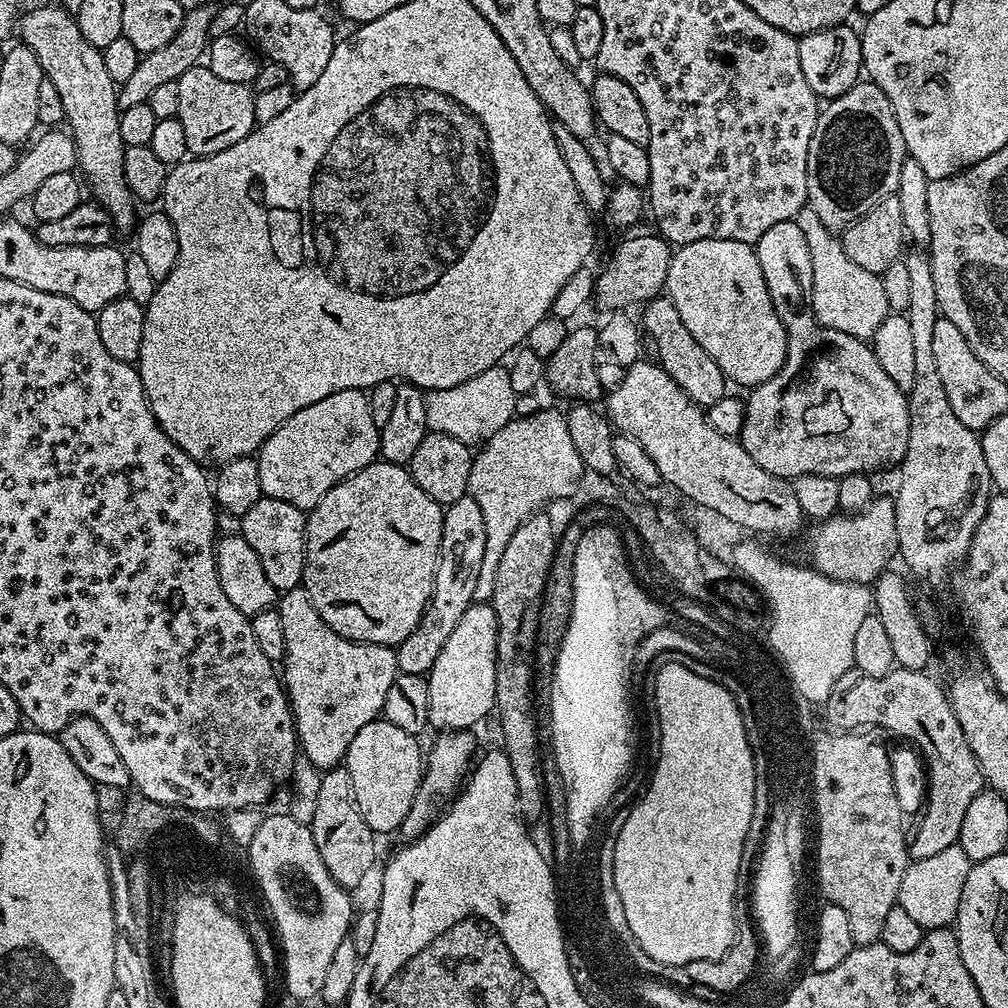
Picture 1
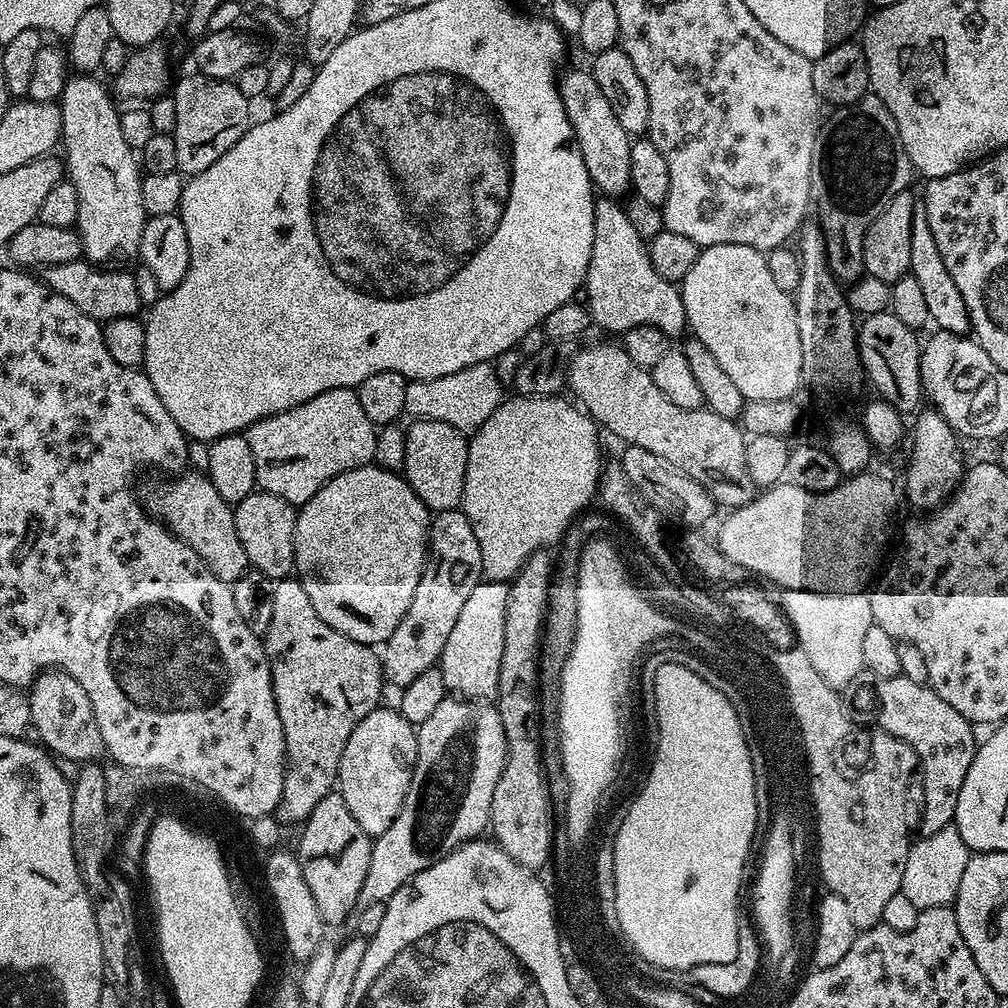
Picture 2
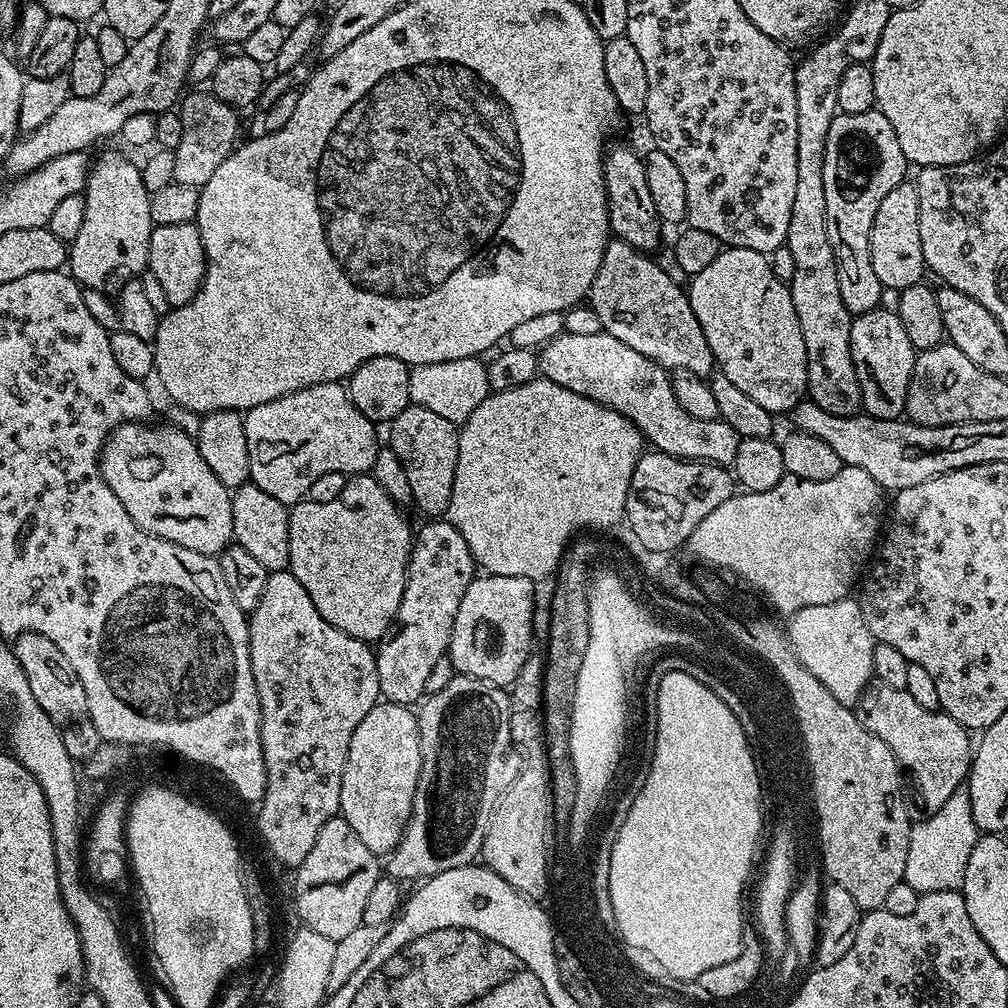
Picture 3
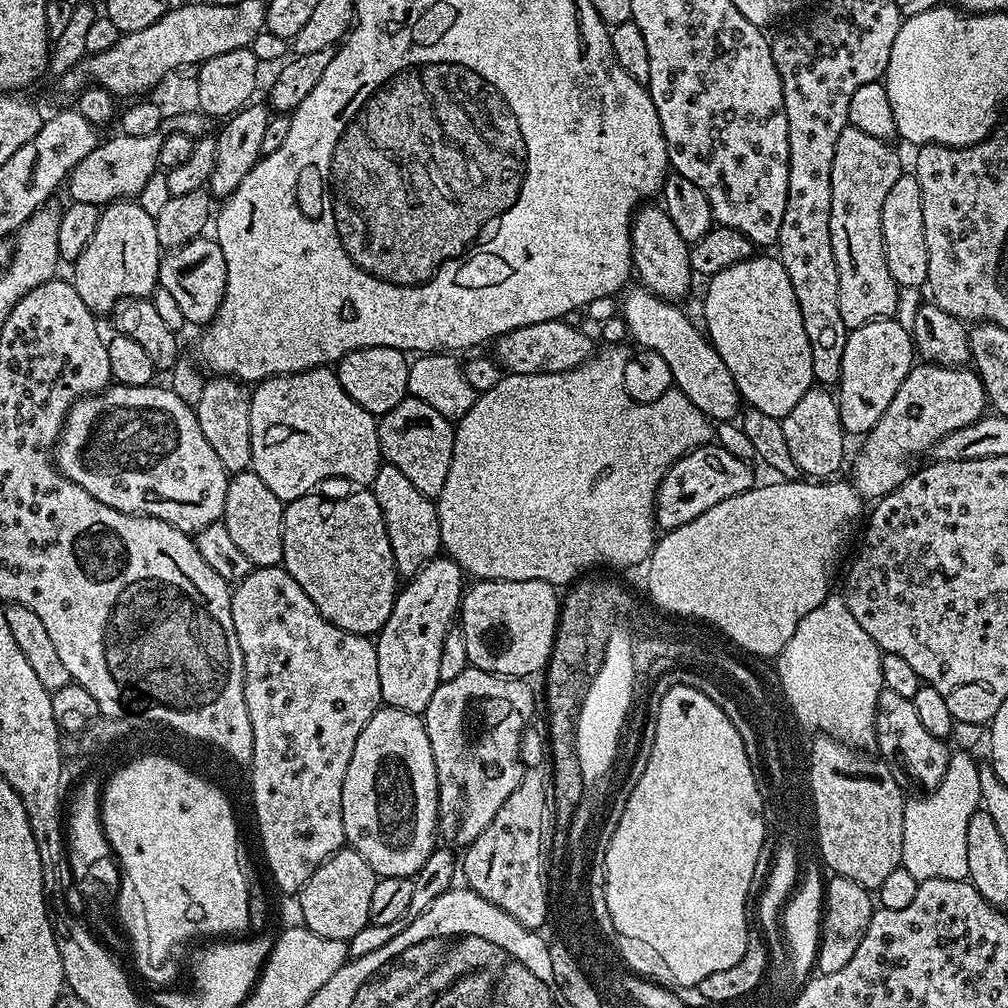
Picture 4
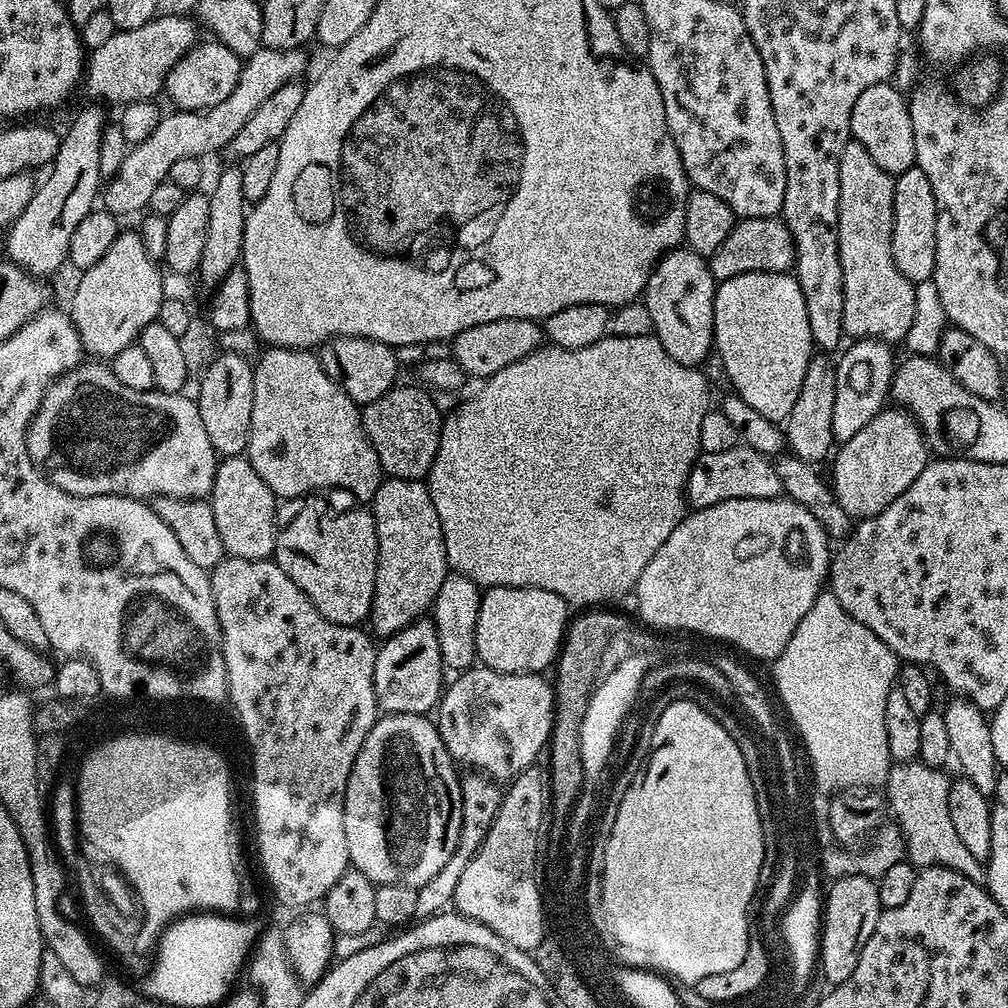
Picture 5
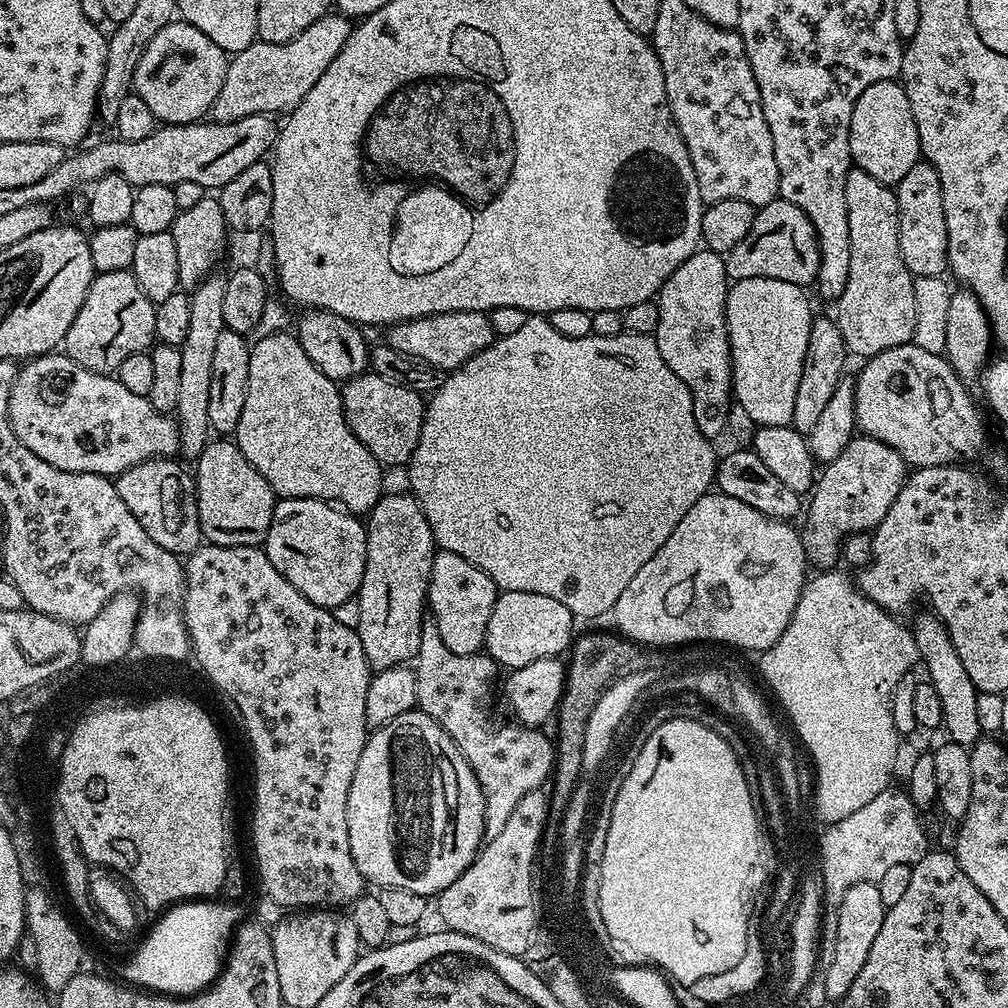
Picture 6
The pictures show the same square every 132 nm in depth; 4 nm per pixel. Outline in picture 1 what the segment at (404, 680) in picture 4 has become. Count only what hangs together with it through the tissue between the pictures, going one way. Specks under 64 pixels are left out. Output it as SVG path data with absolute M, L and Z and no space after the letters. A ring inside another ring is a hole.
M470 495L458 498L458 502L444 508L440 557L436 563L436 581L432 583L432 597L426 610L414 626L410 638L395 645L396 667L400 672L424 676L434 666L442 646L450 639L454 626L474 603L474 586L478 583L478 570L482 570L482 554L486 550L486 522L482 522L482 510Z

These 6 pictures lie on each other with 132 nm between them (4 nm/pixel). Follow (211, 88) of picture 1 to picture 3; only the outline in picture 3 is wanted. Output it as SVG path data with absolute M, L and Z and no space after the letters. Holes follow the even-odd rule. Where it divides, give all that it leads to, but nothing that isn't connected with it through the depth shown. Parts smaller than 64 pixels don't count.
M211 91L196 92L193 96L185 95L178 111L182 118L182 142L174 149L176 157L174 158L174 181L182 186L194 186L201 189L206 182L210 182L210 174L222 166L228 153L237 147L238 139L236 135L240 132L240 120L237 109L231 108L226 102L222 102L218 97L212 95Z

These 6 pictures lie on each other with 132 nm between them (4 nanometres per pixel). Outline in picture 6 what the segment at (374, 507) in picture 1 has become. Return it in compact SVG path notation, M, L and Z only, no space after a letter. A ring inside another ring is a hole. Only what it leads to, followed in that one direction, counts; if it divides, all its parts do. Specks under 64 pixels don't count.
M280 498L262 545L266 558L314 606L337 610L360 590L368 529L359 515L314 498Z

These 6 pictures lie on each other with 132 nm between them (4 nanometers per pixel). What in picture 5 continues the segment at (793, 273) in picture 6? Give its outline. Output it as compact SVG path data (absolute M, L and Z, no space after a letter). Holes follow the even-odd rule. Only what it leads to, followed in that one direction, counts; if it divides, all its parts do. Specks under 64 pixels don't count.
M779 215L752 216L749 220L737 219L734 230L730 230L726 242L722 242L722 246L718 246L718 250L714 250L714 254L708 260L712 276L717 282L751 272L791 273L795 263L794 238L788 225Z

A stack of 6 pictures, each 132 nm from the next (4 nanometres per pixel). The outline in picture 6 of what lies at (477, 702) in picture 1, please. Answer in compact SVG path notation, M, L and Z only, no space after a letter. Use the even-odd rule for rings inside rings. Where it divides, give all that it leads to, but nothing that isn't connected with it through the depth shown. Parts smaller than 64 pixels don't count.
M500 592L494 602L494 614L490 614L490 626L486 626L484 648L501 669L530 666L538 658L559 657L569 651L574 640L572 623L572 612L562 602L546 598L546 594Z

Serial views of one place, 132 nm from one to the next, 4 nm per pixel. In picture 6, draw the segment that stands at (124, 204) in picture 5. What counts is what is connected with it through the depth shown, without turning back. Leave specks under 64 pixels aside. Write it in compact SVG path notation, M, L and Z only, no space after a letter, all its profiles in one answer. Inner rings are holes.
M329 14L318 18L314 26L306 26L306 30L302 30L302 34L298 34L298 38L290 42L275 44L257 39L256 43L246 46L246 50L235 53L228 62L226 82L222 82L222 90L218 90L218 98L214 98L211 119L215 123L225 124L247 116L267 116L277 114L276 112L287 114L294 111L302 102L302 98L306 98L306 94L314 90L314 82L318 82L318 78L326 74L326 66L330 66L330 62L338 58L342 46L346 46L346 42L352 36L353 27L353 21L349 17Z

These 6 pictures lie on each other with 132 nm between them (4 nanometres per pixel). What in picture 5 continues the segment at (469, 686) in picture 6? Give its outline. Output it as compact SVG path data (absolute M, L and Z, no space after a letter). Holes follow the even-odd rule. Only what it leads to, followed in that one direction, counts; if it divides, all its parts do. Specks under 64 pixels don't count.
M475 770L469 771L467 774L469 776L465 775L460 782L462 830L458 838L458 846L454 846L454 854L450 854L450 862L446 862L446 866L442 866L442 870L438 870L438 874L430 882L424 883L420 889L417 889L418 903L415 912L419 919L427 919L432 915L437 915L451 905L454 889L458 886L459 879L462 878L462 873L466 871L466 866L474 858L474 854L478 854L478 846L482 846L504 797L501 785L497 781Z

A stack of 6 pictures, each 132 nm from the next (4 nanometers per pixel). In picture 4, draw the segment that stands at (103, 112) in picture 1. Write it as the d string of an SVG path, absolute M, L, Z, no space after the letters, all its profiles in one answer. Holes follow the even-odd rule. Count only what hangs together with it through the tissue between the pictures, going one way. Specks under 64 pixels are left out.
M135 199L117 200L107 205L98 218L98 230L94 230L94 238L86 245L86 250L71 265L70 282L78 290L78 298L86 302L86 306L97 314L111 313L116 305L125 298L148 298L156 291L160 282L160 262L162 249L158 242L156 218L146 214Z

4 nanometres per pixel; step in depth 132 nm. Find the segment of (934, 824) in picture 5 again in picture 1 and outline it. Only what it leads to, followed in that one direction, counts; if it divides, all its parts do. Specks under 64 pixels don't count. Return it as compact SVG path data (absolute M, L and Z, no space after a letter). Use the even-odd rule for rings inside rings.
M959 843L946 846L946 850L930 858L912 860L906 874L902 874L902 886L898 890L898 903L902 910L906 910L914 917L914 922L926 930L949 927L955 921L958 902L962 898L962 886L972 865L973 861L966 858L966 850L962 850Z

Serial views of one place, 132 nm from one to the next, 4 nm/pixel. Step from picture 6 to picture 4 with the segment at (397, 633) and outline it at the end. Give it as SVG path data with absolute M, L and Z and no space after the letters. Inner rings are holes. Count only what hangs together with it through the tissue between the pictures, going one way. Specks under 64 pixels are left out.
M387 462L381 463L370 488L376 493L382 518L386 522L386 534L390 538L390 550L394 554L397 573L401 577L411 578L427 560L433 560L442 552L435 499L422 494L422 490L418 490L418 486L414 486L414 482L410 482L410 478L398 470L398 466Z

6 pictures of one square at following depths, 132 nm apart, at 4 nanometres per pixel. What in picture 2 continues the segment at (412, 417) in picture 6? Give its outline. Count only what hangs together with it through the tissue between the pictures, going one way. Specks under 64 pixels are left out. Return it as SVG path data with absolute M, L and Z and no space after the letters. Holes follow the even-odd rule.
M413 419L411 423L412 425L407 425L406 428L406 462L402 469L404 479L414 490L414 494L418 494L420 501L433 513L445 512L451 508L459 509L464 499L469 437L454 426L446 426L446 422Z

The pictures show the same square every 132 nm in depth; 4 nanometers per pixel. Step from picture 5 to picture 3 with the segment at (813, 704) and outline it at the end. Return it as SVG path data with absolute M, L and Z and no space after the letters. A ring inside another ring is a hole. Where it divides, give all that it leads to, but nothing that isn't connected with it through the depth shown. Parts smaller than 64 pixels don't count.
M845 598L826 606L809 606L808 610L801 612L796 619L793 640L795 640L795 648L798 650L796 656L802 666L806 670L810 670L810 674L825 680L824 684L828 688L834 687L836 697L844 704L851 705L853 702L859 701L873 679L874 641L862 618L860 605L855 599Z

